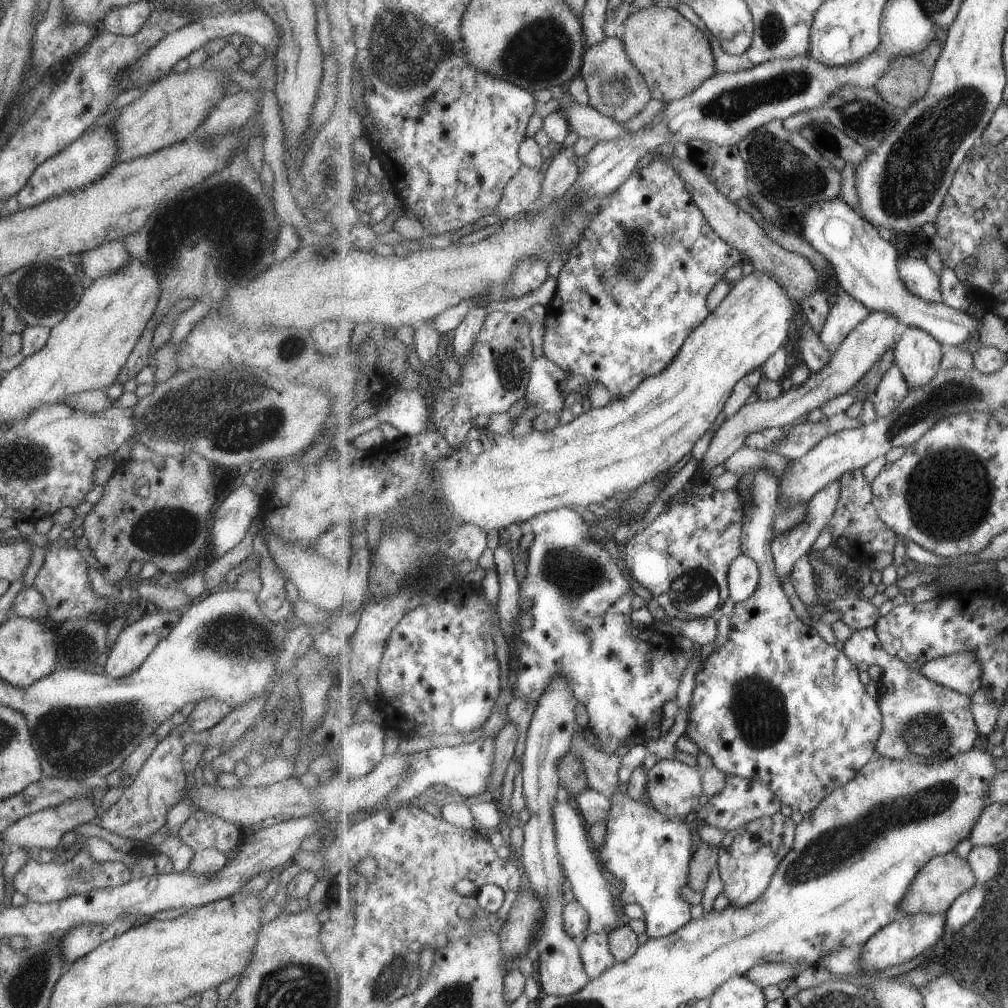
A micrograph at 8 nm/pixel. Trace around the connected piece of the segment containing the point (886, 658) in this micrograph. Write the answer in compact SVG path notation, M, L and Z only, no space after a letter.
M874 628L852 632L844 642L844 651L854 662L864 661L883 669L879 684L883 730L876 746L878 756L913 764L941 764L943 760L949 760L961 752L969 752L975 746L981 734L971 695L929 680L920 669L909 670L906 661L890 656L883 648Z

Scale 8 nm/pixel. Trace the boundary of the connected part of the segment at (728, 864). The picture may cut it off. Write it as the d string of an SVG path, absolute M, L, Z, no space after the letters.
M777 813L775 816L758 818L726 833L719 845L718 864L724 883L723 890L730 904L733 906L739 904L739 908L745 908L745 906L757 902L765 894L773 880L775 870L779 868L783 858L794 846L797 828L798 825L793 822L793 818Z

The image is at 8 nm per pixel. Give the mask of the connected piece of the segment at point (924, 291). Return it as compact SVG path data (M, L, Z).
M912 251L903 252L897 258L897 268L899 268L901 280L912 293L923 300L943 303L940 276L931 270L931 266L925 262L925 259L920 259Z

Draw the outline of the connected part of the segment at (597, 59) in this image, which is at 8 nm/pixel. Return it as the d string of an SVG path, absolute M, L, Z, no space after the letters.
M619 35L609 37L586 49L580 75L587 86L589 96L587 104L623 124L641 114L653 99L643 73L631 61L627 48Z

